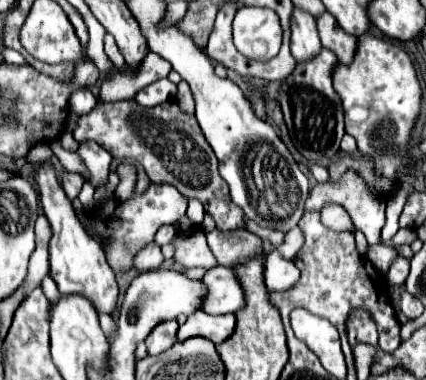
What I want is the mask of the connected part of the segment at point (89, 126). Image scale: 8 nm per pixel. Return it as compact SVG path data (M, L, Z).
M168 99L156 107L142 107L132 101L98 103L88 115L78 121L74 129L74 139L96 141L114 159L130 161L144 167L152 183L174 185L184 197L196 197L202 201L204 209L214 217L216 227L222 231L244 227L244 213L236 207L228 193L228 183L220 179L218 163L212 147L204 139L196 117L184 113L176 99Z

